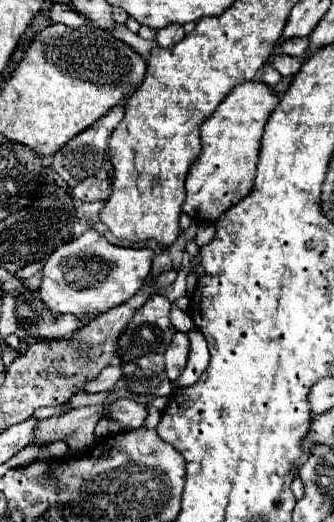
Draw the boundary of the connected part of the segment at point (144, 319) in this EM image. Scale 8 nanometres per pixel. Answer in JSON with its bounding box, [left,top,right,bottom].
[118,293,176,361]

